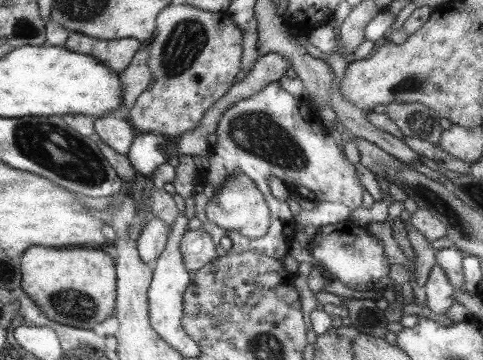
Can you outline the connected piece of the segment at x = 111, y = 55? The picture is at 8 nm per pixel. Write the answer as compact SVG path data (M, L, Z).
M73 32L67 36L64 48L78 54L90 55L105 66L111 67L115 74L119 74L130 64L142 45L139 40L133 38L107 41Z

